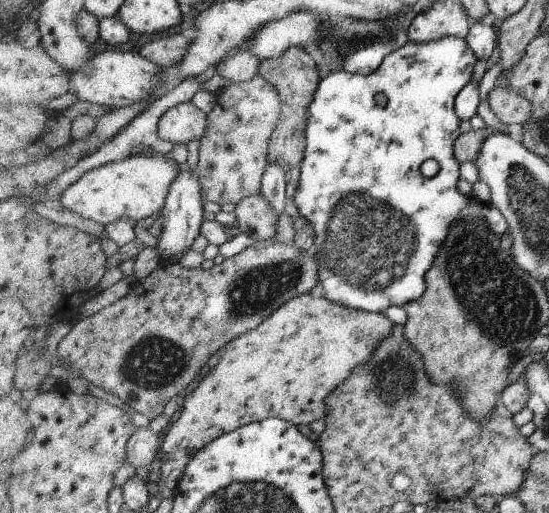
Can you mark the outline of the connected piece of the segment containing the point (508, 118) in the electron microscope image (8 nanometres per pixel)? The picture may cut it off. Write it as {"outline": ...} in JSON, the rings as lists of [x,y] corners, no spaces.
{"outline":[[[495,87],[487,95],[487,103],[495,116],[505,124],[525,125],[531,115],[531,103],[509,88]]]}

